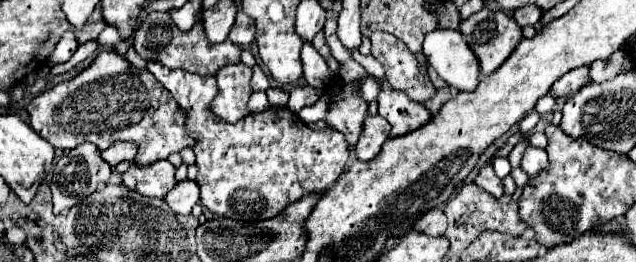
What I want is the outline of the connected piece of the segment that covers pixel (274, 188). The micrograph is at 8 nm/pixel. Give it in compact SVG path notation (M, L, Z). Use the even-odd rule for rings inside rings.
M147 60L147 70L171 92L177 104L187 110L187 130L197 138L195 144L195 164L199 184L199 202L213 214L239 220L239 222L257 222L277 216L289 204L301 200L307 194L323 194L333 182L341 176L349 150L343 134L337 130L311 130L301 124L287 108L267 108L265 112L247 114L235 124L227 124L209 112L209 104L215 98L217 84L215 76L191 76L189 72L179 72L165 68L155 60Z

